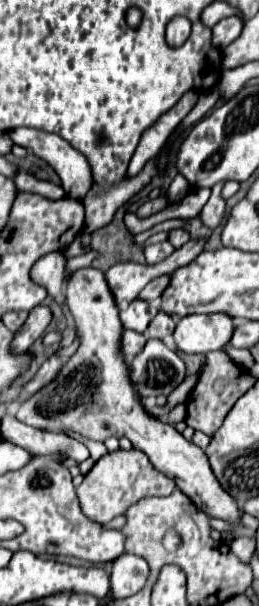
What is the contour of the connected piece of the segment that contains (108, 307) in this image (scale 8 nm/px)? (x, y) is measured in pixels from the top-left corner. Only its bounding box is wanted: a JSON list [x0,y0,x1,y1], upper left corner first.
[17,268,241,524]

